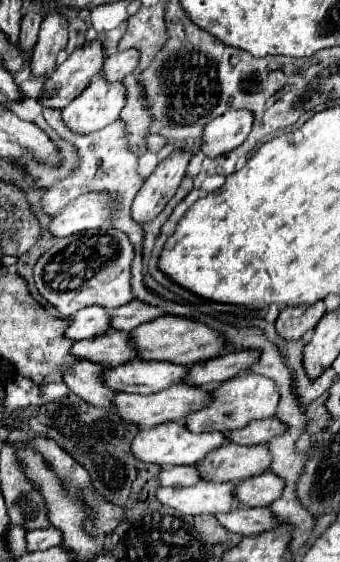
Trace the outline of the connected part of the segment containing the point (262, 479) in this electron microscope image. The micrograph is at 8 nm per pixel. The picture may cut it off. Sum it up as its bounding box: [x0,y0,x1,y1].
[234,471,284,507]

